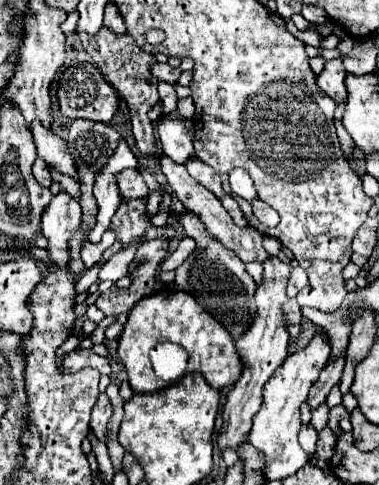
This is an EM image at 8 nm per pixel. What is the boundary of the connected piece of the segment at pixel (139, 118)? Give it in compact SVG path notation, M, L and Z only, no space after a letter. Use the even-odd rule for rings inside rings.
M101 28L101 32L97 32L97 36L85 36L83 32L79 34L79 40L83 44L83 48L87 50L87 54L93 58L93 62L99 66L101 74L105 76L105 80L119 92L119 96L125 100L129 112L131 112L131 128L133 128L133 136L137 142L137 148L143 156L155 156L159 158L159 150L157 150L157 138L153 134L153 124L147 116L147 112L151 110L151 106L155 106L159 102L159 94L157 94L157 84L159 80L151 74L151 66L157 62L155 56L143 52L141 48L137 48L135 40L129 34L115 34L109 28Z

